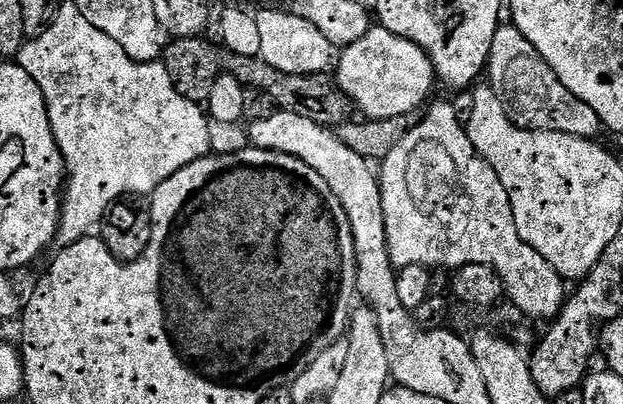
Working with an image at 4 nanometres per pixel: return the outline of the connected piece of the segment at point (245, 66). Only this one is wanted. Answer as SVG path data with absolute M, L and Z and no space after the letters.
M175 38L168 48L168 66L170 74L174 76L174 83L177 84L178 91L194 103L205 104L219 77L229 73L236 76L243 87L251 92L263 91L275 103L275 108L288 113L300 113L301 116L331 129L351 122L353 115L350 114L355 114L355 104L346 92L338 88L337 82L329 74L297 75L281 72L252 56L235 55L218 43L217 47L207 39Z

